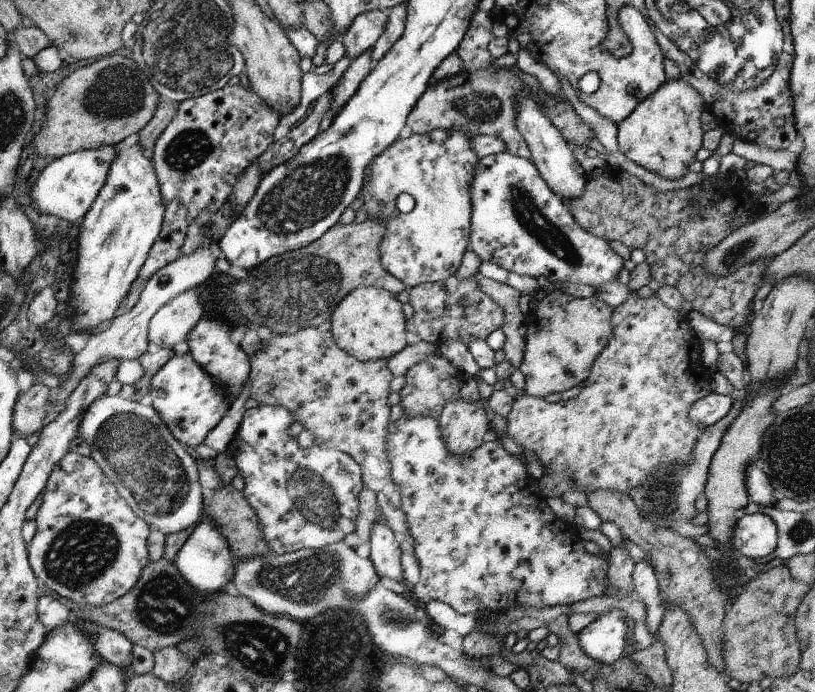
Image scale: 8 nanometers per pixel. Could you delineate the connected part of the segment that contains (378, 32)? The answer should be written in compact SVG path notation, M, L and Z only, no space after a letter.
M369 11L360 14L342 34L341 43L346 49L346 57L356 60L364 52L372 50L388 24L388 15L382 11Z

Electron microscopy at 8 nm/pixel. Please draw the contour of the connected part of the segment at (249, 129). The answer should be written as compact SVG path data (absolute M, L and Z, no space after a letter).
M227 84L223 89L178 105L176 116L159 135L153 150L154 170L165 208L162 230L130 292L180 257L188 226L202 210L212 213L223 209L232 194L236 178L244 174L244 170L274 142L272 134L281 119L280 114L254 94L250 87L247 89L240 85Z

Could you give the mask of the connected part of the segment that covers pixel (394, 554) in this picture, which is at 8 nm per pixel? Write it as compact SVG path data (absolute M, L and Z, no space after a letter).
M387 521L372 526L370 537L370 560L380 578L406 582L403 577L400 556L402 550Z

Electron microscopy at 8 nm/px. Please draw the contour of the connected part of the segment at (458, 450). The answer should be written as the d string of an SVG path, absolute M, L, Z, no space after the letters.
M462 398L444 406L439 422L446 448L454 456L470 454L474 448L480 448L490 435L490 422L484 409Z

